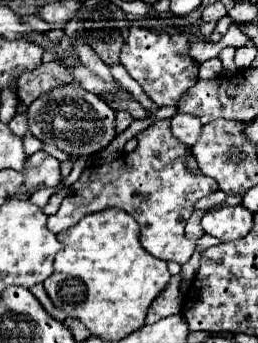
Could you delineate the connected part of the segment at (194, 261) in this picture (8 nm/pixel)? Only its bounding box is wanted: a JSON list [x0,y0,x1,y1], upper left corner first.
[181,249,201,279]

